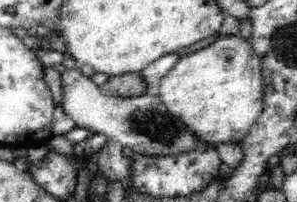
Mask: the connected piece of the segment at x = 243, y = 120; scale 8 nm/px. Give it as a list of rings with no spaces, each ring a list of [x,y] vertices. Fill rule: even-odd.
[[[238,33],[230,37],[220,37],[204,49],[182,56],[161,80],[157,94],[169,113],[180,119],[188,131],[202,141],[217,144],[239,143],[248,135],[249,129],[262,114],[263,91],[260,59],[252,48],[251,39],[243,39]]]

